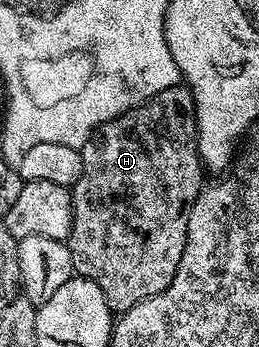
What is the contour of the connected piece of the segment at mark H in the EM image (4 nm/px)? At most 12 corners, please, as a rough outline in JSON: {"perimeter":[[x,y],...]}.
{"perimeter":[[185,83],[80,150],[68,243],[111,313],[172,282],[204,187]]}

